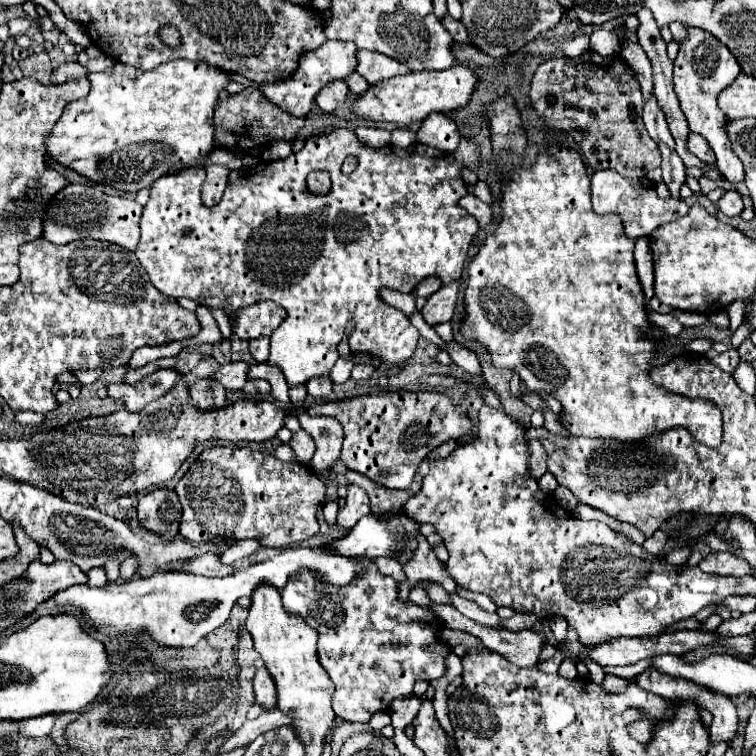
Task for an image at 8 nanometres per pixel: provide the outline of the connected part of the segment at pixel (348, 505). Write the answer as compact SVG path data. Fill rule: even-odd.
M349 485L347 487L347 497L345 497L345 507L339 509L337 515L337 523L345 529L351 529L361 517L369 515L369 497L365 493L365 489L361 489L359 485Z

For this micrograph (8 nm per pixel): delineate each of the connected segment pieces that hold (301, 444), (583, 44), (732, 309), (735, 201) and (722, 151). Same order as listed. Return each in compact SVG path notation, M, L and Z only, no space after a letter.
M305 431L295 433L295 435L291 437L289 445L291 445L291 449L295 451L297 461L301 461L301 463L309 463L309 461L313 459L313 453L315 453L315 443L309 439L309 435L307 435Z
M577 35L577 37L569 39L569 41L563 41L563 43L559 41L559 51L557 53L577 57L587 49L589 49L589 35Z
M739 299L739 301L735 301L729 305L726 312L730 317L730 328L734 332L743 322L745 304Z
M727 191L721 199L719 199L719 209L733 217L733 215L739 215L743 211L743 197L739 191Z
M689 27L687 39L679 45L679 55L675 59L675 73L673 73L673 87L681 103L681 111L685 113L689 121L689 129L703 135L713 149L717 157L717 169L727 181L743 181L743 165L741 159L733 153L731 141L727 135L727 123L729 119L723 115L723 111L717 107L717 97L725 87L729 87L741 73L741 67L737 59L727 51L727 47L709 35L707 31Z

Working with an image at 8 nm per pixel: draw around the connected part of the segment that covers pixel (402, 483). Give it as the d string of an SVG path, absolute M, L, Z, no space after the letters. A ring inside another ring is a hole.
M435 391L359 395L341 401L313 403L307 407L307 413L337 417L345 429L341 451L341 461L345 467L359 471L371 481L391 489L407 489L425 455L451 439L459 443L473 431L473 421L467 417L467 413L457 409L447 395Z

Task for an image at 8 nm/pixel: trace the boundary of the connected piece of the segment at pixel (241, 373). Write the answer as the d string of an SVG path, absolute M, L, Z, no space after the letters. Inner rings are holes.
M231 361L231 363L223 365L223 367L219 367L219 371L215 373L215 379L219 379L227 391L243 389L243 385L249 379L247 377L249 367L251 365L247 361Z

